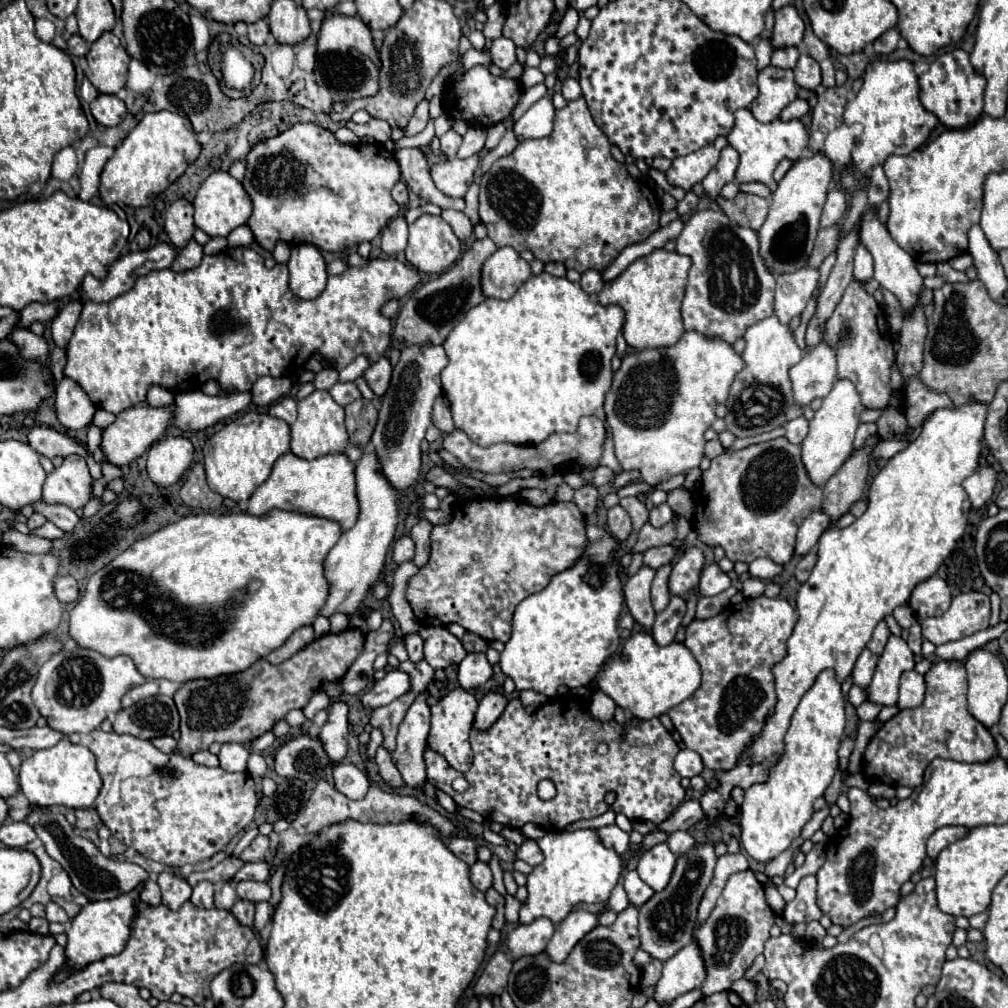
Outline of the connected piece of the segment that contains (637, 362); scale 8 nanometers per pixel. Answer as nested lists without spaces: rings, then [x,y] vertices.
[[[685,332],[681,340],[669,348],[641,350],[623,358],[621,368],[613,376],[613,386],[605,396],[607,424],[613,430],[615,456],[623,472],[639,470],[641,478],[655,486],[675,474],[697,468],[703,458],[705,430],[715,420],[715,406],[727,400],[729,386],[743,368],[741,356],[731,344],[719,338],[705,338],[699,332]]]

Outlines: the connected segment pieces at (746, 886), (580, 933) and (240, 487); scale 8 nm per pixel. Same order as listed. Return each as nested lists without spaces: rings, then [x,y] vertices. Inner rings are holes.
[[[751,870],[729,876],[713,912],[695,928],[695,942],[701,948],[701,958],[707,970],[705,984],[701,986],[703,996],[729,990],[737,978],[743,978],[753,960],[763,952],[763,944],[769,940],[769,930],[775,924],[773,916],[773,910],[765,902],[763,886]]]
[[[575,910],[571,912],[557,928],[553,938],[549,940],[545,954],[553,960],[553,962],[561,962],[569,956],[569,952],[573,950],[573,946],[593,928],[597,926],[597,914],[585,912],[585,910]]]
[[[247,412],[245,416],[229,422],[203,446],[209,488],[223,498],[231,498],[235,502],[251,498],[253,492],[269,478],[273,462],[281,454],[289,452],[289,440],[291,436],[287,422],[265,412]]]

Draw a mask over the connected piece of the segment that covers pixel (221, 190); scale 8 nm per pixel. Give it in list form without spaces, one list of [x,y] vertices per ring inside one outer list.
[[[213,172],[197,190],[195,200],[195,226],[209,236],[227,236],[233,228],[247,224],[251,216],[251,200],[243,190],[241,182],[229,172]]]

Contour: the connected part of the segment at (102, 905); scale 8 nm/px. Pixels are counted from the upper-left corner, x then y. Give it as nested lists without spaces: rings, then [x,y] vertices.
[[[143,882],[137,888],[133,888],[133,892],[125,892],[113,900],[97,900],[83,906],[83,910],[73,918],[71,928],[67,932],[69,942],[65,946],[65,954],[69,966],[83,968],[89,962],[101,960],[105,956],[115,956],[125,948],[131,936],[131,924],[133,924],[133,916],[137,914],[137,900],[141,890],[143,890]]]

